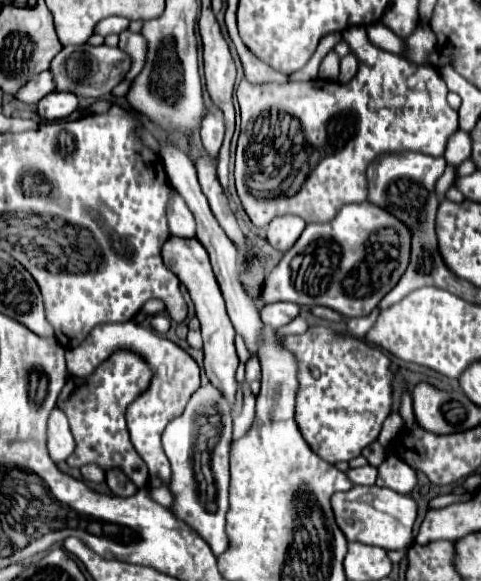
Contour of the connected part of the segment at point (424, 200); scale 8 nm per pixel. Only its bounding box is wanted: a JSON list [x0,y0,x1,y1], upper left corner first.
[368,151,458,309]

